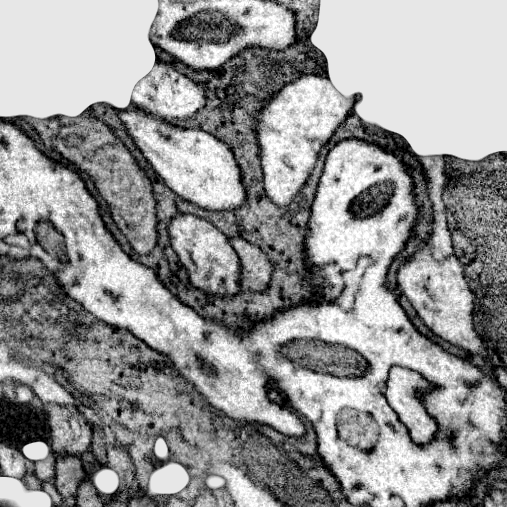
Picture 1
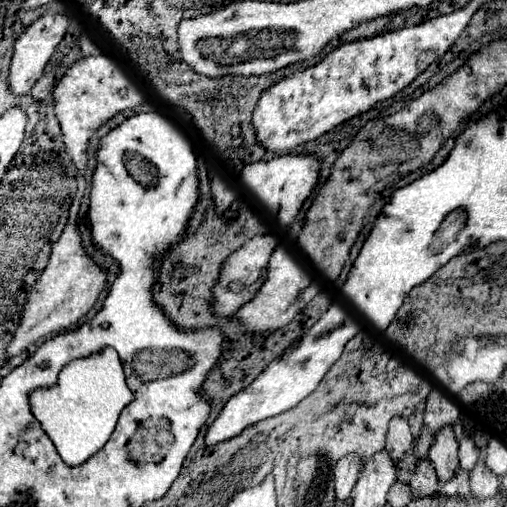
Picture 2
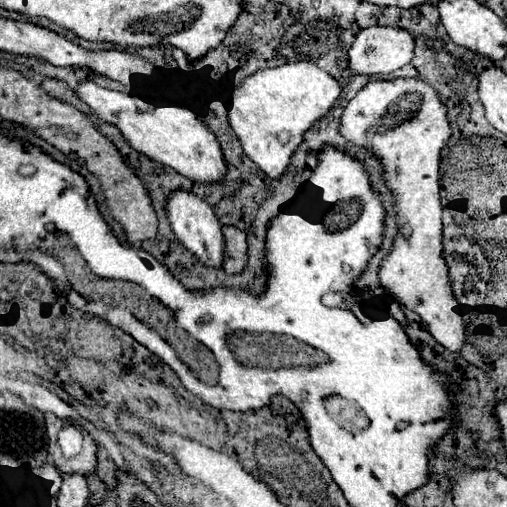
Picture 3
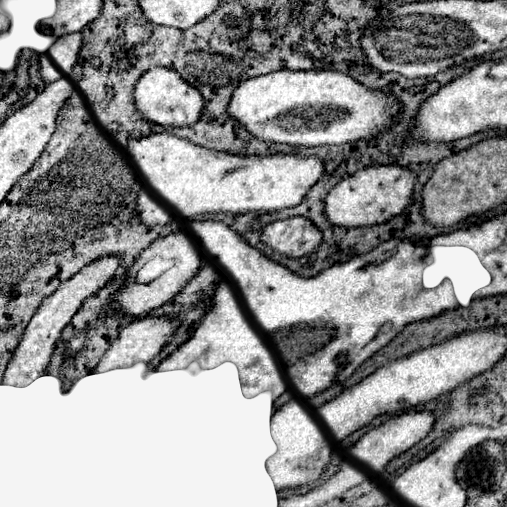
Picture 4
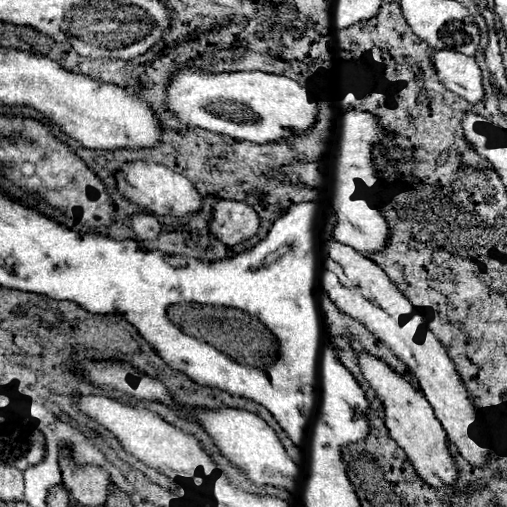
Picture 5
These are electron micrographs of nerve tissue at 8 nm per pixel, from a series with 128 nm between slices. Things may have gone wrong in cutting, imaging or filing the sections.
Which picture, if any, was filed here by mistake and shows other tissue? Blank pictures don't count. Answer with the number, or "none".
none

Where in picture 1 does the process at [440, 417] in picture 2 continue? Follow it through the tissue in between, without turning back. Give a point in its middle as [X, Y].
[61, 432]

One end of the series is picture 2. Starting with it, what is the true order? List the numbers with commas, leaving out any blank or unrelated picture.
2, 1, 3, 5, 4

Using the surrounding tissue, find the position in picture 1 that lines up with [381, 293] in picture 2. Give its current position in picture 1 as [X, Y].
[101, 276]

